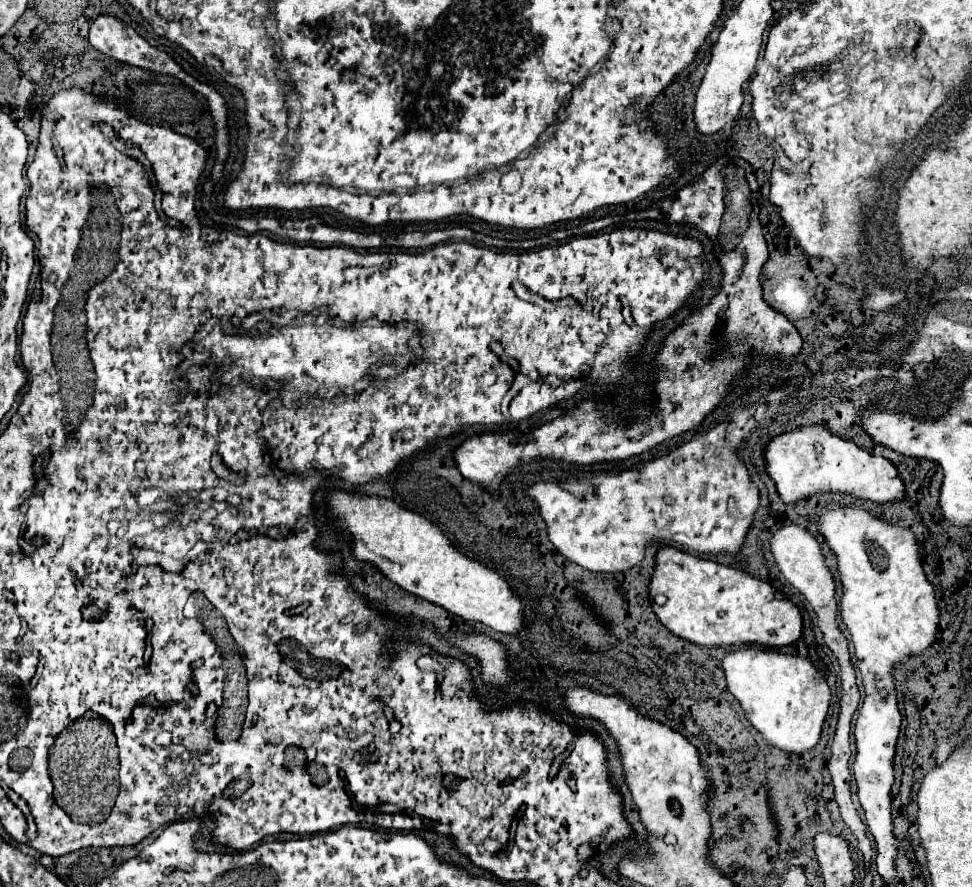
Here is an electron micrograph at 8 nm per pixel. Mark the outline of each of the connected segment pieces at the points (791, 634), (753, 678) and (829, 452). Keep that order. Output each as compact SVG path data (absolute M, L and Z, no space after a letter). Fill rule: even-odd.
M662 544L656 552L648 596L658 620L676 636L700 646L756 644L780 648L794 644L802 636L802 614L788 598L778 598L776 590L752 574L680 552ZM664 594L666 602L656 604L654 596Z
M748 646L726 654L722 670L746 718L772 746L788 754L802 754L818 744L832 696L824 676L808 658Z
M820 424L800 426L774 436L762 454L766 472L776 482L784 502L796 502L816 492L846 492L876 504L894 502L904 496L904 484L890 460L858 448L852 440L844 440Z

